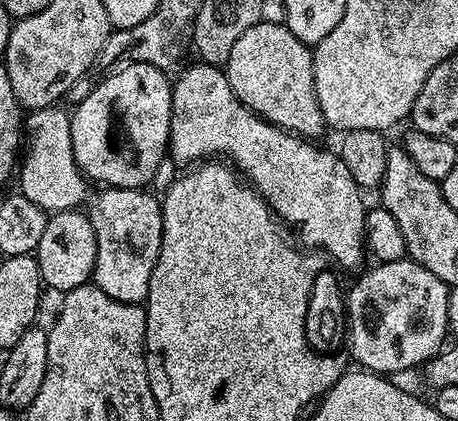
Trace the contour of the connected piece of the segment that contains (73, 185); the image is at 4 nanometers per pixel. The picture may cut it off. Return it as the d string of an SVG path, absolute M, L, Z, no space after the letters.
M56 104L48 105L45 109L32 110L23 121L27 130L27 144L19 161L19 173L21 169L19 193L20 196L31 199L35 207L46 211L80 206L81 188L87 185L81 168L75 163L75 155L71 147L70 110L61 108L60 104Z

